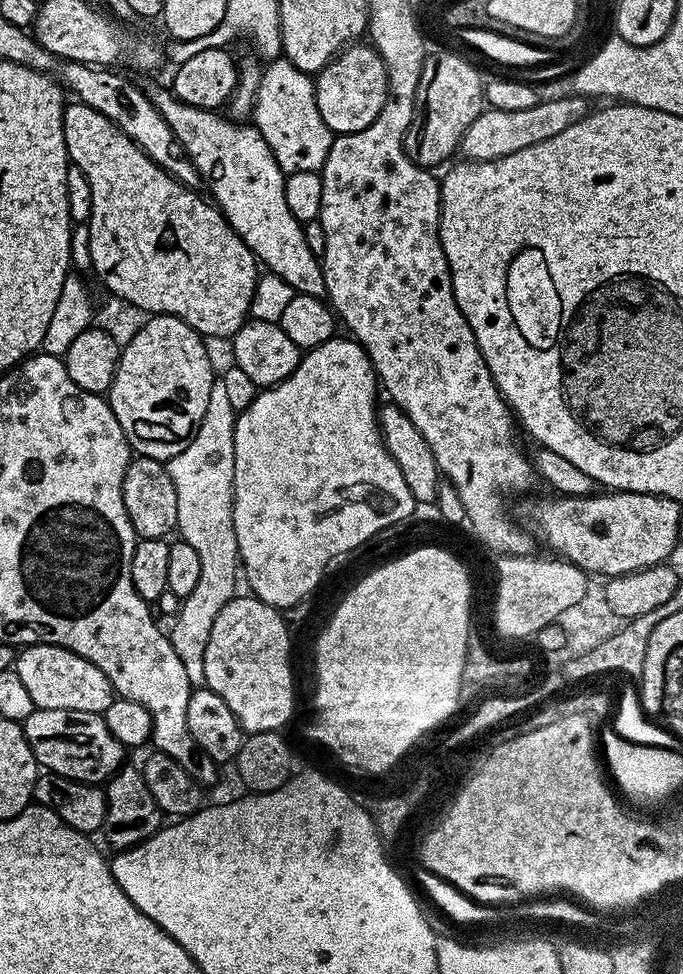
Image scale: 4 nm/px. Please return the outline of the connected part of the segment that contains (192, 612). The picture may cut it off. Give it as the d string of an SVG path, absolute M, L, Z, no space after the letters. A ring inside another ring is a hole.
M220 382L213 383L212 389L210 390L210 403L206 405L206 415L203 416L202 422L198 426L198 430L194 434L194 438L190 442L190 446L186 446L186 450L182 450L182 454L178 454L174 458L170 458L166 461L166 467L168 473L170 474L170 478L174 482L174 490L178 490L178 522L176 523L176 532L178 533L179 539L185 540L186 542L190 542L190 546L194 551L198 553L198 559L202 561L198 566L198 582L194 585L194 590L189 594L189 596L183 597L182 603L184 604L180 608L180 620L176 620L172 624L172 628L170 627L170 639L172 641L172 645L174 646L174 654L178 654L178 658L182 661L182 666L186 670L186 678L190 678L190 682L192 683L193 689L205 687L204 683L204 671L206 670L206 642L210 642L210 630L214 627L214 618L218 618L218 614L222 611L222 606L226 606L226 602L230 602L233 596L237 595L238 588L236 588L236 576L238 580L238 573L241 571L242 565L240 562L240 551L238 550L238 538L234 534L234 518L232 517L232 483L234 482L234 430L236 429L236 418L238 415L238 408L235 408L232 405L232 396L228 393L228 388L224 384L220 384Z

